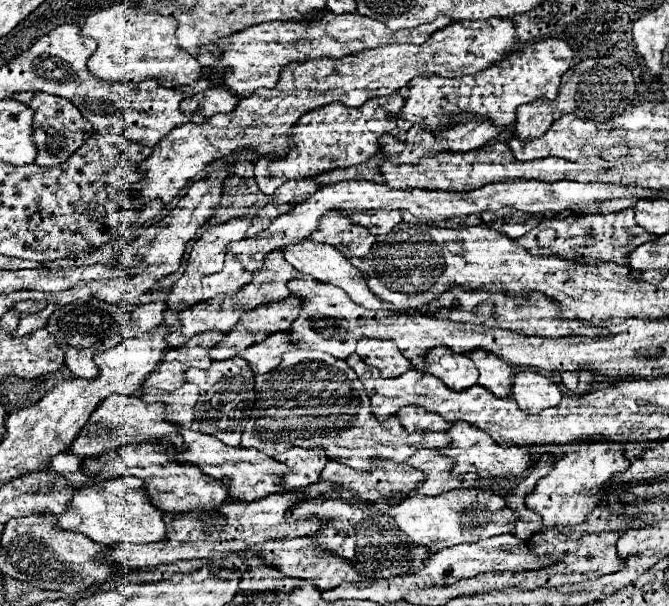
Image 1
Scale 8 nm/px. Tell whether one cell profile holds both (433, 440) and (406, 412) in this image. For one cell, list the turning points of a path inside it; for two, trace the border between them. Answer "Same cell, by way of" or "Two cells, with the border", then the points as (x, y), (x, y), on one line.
Two cells, with the border (396, 415), (396, 417), (400, 420), (400, 423), (403, 425), (403, 428), (405, 428), (407, 432), (446, 432)

